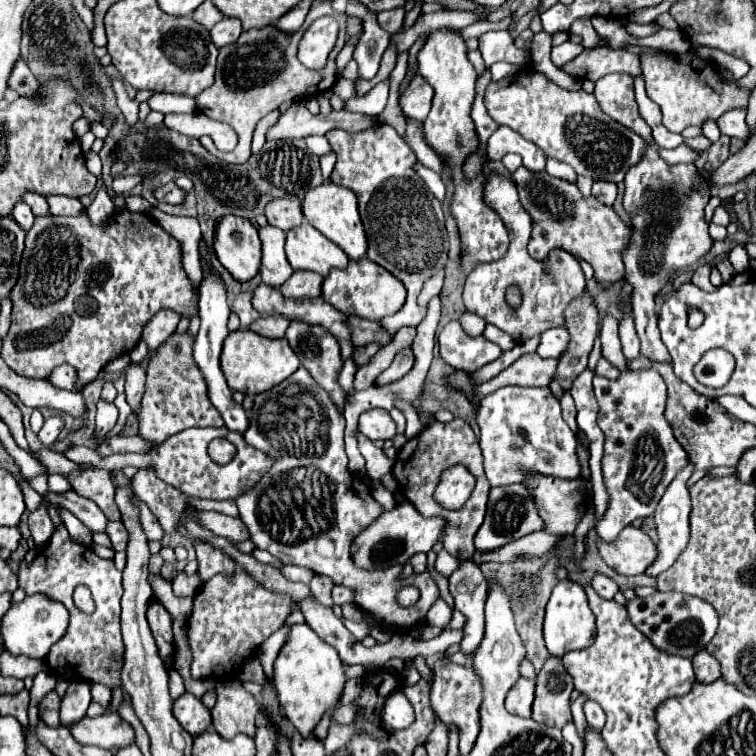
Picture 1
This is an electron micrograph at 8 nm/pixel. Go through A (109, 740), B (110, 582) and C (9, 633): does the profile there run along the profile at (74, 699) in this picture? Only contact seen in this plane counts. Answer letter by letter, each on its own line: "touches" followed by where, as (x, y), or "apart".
A: touches (77, 721)
B: touches (81, 680)
C: apart

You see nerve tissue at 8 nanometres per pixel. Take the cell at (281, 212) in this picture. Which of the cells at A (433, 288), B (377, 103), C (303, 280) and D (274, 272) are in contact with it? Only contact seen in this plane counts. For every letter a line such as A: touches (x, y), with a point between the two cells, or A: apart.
A: apart
B: apart
C: apart
D: touches (277, 227)

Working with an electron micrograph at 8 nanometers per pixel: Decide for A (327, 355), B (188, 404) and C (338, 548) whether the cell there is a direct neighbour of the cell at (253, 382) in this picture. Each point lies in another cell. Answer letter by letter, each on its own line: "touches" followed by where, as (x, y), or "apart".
A: touches (293, 350)
B: apart
C: touches (278, 384)

